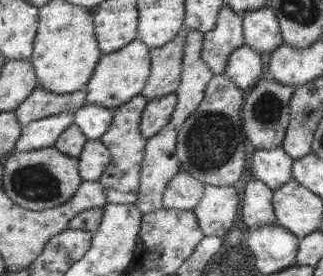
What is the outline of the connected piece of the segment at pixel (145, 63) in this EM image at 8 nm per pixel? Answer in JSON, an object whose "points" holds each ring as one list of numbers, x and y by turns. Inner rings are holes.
{"points":[[137,37,122,50,103,54,99,66,95,69,95,74,86,86,87,103,115,110,142,93,151,73,151,47]]}

